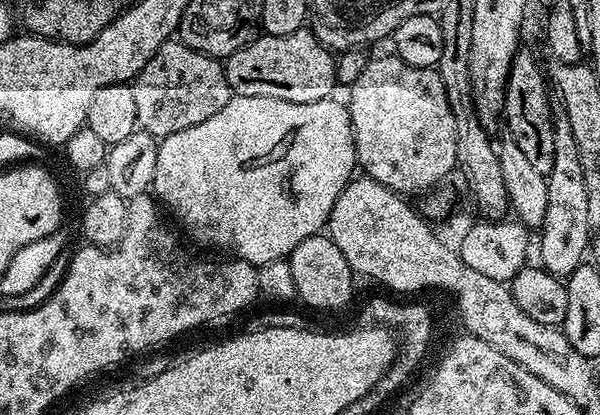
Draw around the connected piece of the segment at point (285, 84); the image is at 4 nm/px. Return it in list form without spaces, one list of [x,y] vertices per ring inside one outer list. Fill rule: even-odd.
[[[308,27],[282,36],[258,35],[251,43],[224,57],[223,67],[229,91],[234,96],[279,98],[302,104],[328,100],[334,95],[333,88],[338,87],[334,53],[324,48]]]

